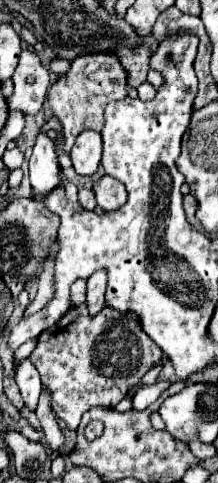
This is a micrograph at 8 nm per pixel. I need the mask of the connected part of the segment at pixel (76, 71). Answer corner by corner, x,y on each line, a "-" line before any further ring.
94,52
78,56
70,62
70,68
64,76
58,76
48,90
48,102
52,112
62,124
64,132
64,150
68,152
82,130
100,132
104,126
104,108
112,100
126,98
126,70
120,66
120,60
112,52

